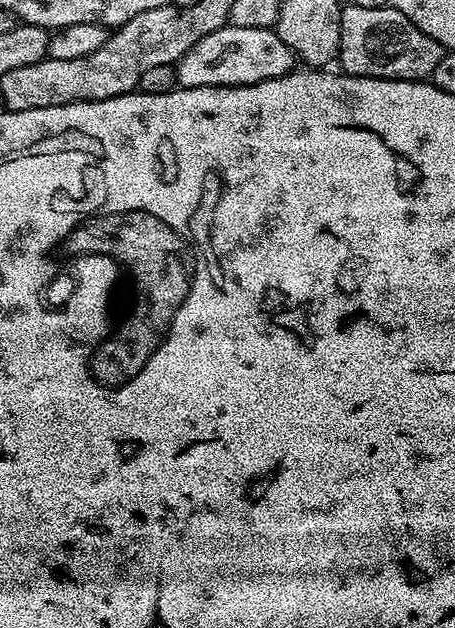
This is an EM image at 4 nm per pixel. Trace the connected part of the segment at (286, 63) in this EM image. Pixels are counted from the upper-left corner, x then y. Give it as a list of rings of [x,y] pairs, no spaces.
[[[232,28],[213,30],[201,38],[189,54],[179,59],[175,78],[180,88],[236,88],[285,76],[297,61],[279,35],[270,28]]]

